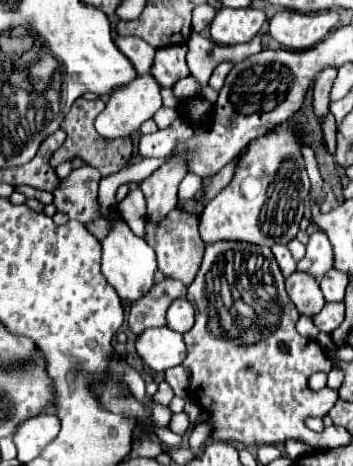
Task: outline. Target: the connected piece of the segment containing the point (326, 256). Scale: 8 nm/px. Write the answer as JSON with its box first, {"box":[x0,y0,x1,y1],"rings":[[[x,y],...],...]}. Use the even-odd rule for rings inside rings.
{"box":[298,231,332,279],"rings":[[[316,231],[310,235],[310,241],[306,245],[306,255],[298,263],[298,271],[304,271],[320,279],[330,269],[332,269],[332,247],[324,231]]]}

